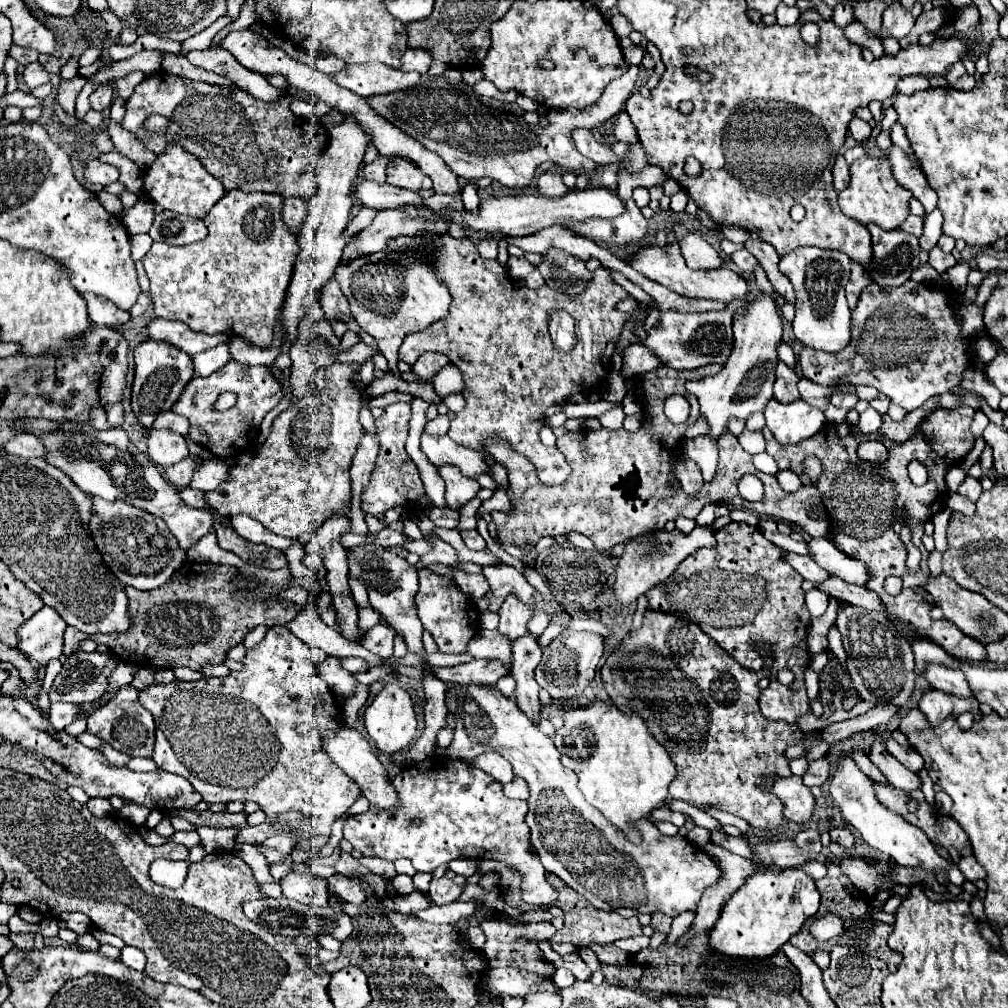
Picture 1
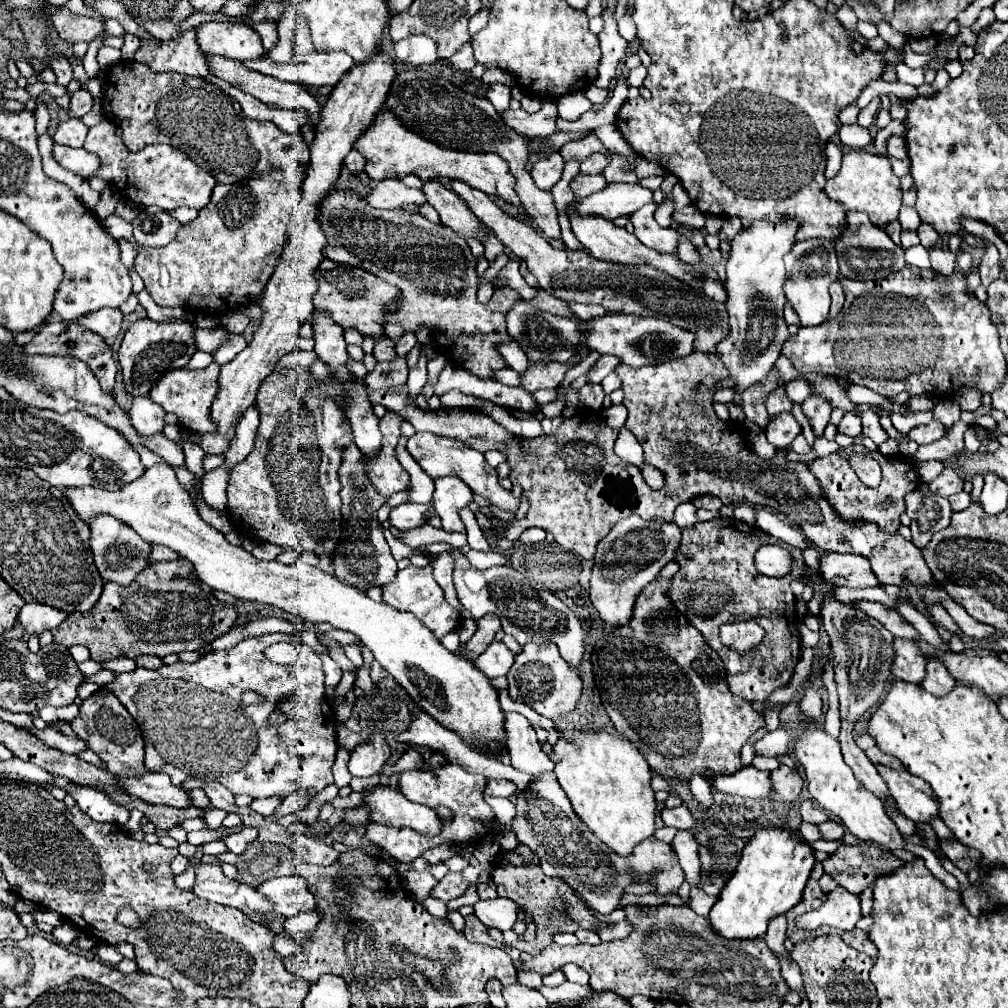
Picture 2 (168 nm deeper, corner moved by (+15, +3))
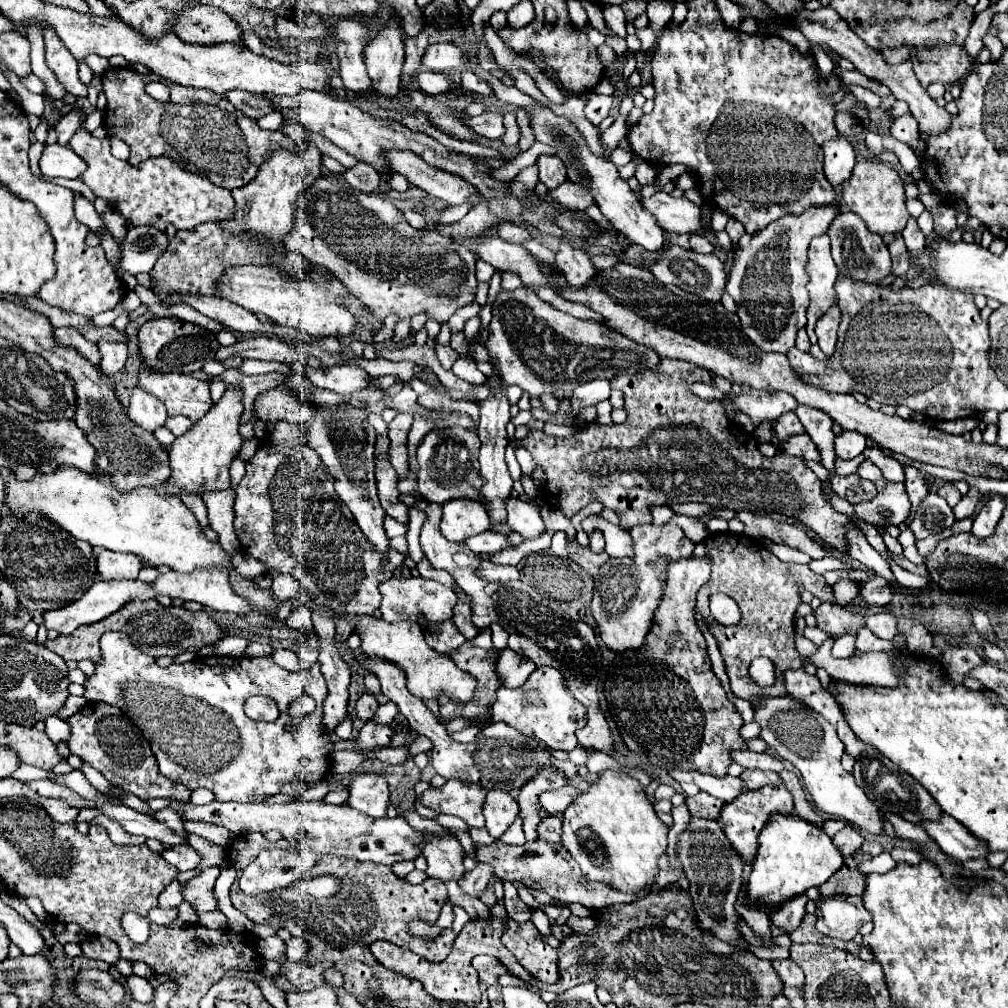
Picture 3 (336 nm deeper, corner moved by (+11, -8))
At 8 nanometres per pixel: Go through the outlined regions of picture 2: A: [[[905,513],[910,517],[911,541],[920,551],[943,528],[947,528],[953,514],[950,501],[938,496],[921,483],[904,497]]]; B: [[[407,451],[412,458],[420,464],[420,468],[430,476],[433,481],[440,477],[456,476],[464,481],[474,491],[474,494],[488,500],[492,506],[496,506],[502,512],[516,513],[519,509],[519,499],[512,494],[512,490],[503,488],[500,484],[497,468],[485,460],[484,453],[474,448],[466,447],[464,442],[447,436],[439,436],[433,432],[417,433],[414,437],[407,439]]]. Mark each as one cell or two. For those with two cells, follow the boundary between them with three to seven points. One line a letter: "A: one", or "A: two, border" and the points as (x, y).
A: one
B: one

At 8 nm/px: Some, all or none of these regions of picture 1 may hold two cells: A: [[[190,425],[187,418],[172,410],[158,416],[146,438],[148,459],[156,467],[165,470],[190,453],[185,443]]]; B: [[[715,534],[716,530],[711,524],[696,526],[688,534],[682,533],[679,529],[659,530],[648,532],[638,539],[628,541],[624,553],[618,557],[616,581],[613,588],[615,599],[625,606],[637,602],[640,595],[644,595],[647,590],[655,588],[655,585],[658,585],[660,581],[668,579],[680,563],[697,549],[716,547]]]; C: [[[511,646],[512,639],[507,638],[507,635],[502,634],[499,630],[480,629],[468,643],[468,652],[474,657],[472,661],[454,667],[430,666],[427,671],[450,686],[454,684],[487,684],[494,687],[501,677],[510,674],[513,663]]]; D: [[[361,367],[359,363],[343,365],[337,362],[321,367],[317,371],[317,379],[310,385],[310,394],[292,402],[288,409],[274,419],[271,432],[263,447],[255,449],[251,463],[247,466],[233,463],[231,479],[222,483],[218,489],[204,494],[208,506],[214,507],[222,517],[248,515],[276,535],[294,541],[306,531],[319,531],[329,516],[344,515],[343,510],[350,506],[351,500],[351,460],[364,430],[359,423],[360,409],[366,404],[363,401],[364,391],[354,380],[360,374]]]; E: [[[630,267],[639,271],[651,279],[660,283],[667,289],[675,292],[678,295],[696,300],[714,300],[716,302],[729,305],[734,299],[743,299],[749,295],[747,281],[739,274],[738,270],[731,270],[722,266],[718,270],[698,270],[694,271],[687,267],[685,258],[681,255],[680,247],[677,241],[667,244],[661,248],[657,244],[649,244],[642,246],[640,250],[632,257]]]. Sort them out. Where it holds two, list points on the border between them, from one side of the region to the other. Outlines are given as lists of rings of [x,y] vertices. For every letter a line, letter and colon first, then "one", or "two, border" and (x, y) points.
A: two, border (152, 428), (170, 429), (184, 435)
B: one
C: two, border (473, 658), (486, 658), (498, 661), (509, 670)
D: one
E: one

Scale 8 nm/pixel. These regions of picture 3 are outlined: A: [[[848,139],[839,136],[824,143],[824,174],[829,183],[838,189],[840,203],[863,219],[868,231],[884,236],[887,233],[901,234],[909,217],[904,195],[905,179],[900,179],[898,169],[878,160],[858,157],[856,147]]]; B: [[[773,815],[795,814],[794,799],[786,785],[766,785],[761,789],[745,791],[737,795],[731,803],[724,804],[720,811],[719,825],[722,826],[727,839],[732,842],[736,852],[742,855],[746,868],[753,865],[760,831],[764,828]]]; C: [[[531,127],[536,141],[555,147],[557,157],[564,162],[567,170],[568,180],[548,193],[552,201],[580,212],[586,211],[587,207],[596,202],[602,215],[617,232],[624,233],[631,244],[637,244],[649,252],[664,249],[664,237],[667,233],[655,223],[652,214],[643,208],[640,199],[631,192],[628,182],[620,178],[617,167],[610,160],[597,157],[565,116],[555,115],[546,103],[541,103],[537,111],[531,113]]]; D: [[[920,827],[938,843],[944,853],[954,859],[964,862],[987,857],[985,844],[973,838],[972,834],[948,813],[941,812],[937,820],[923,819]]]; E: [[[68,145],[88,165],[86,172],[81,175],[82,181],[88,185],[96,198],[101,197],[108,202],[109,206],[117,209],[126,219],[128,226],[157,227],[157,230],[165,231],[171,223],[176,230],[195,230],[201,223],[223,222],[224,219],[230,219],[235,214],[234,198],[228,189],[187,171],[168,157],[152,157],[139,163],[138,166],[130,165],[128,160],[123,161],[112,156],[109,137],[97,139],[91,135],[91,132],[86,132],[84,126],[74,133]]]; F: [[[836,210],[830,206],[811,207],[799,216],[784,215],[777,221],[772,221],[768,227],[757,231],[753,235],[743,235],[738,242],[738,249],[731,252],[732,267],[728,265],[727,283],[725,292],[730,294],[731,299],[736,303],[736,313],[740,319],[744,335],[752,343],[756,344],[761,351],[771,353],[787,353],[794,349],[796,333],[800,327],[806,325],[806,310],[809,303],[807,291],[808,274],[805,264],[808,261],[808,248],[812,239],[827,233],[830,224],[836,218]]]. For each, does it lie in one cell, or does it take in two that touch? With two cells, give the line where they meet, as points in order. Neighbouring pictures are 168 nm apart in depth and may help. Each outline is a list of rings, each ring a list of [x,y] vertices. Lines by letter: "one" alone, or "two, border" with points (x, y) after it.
A: two, border (858, 157), (853, 165), (851, 174), (838, 189)
B: one
C: two, border (568, 180), (574, 180), (585, 185), (595, 201)
D: one
E: one
F: one

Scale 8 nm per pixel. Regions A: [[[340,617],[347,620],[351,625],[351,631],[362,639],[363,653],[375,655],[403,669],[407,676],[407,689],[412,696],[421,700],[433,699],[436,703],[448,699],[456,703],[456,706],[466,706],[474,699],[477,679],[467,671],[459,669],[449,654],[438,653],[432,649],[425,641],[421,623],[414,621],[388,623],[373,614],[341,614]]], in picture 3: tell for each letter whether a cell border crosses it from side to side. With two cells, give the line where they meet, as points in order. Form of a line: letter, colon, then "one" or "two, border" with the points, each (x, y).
A: one

